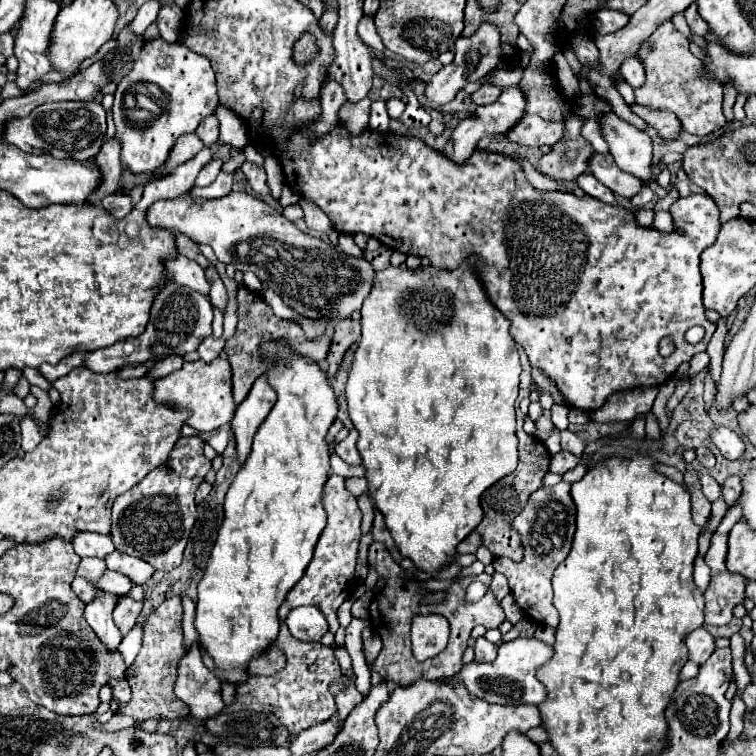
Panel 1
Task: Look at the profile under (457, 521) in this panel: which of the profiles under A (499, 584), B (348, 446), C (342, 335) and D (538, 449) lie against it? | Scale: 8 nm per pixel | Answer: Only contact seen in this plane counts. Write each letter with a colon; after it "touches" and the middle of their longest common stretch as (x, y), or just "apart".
A: apart
B: touches (355, 445)
C: touches (360, 330)
D: touches (499, 479)

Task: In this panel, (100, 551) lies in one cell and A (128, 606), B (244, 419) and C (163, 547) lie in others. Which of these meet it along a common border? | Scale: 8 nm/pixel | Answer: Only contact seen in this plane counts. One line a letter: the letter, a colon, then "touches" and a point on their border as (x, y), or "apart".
A: apart
B: apart
C: touches (112, 541)

